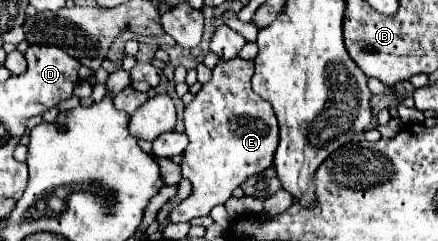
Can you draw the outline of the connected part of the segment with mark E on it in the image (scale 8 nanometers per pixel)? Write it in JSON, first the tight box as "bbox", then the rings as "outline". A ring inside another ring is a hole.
{"bbox":[170,59,278,221],"outline":[[[232,59],[232,61],[218,61],[214,75],[208,83],[202,85],[202,89],[194,95],[192,103],[184,111],[184,127],[188,135],[188,147],[184,151],[184,161],[180,163],[182,175],[190,179],[192,183],[192,195],[184,199],[172,213],[170,221],[190,221],[194,217],[204,217],[212,211],[216,205],[224,205],[236,187],[240,187],[248,177],[262,173],[264,169],[272,167],[274,161],[274,149],[278,147],[278,121],[274,117],[272,105],[268,101],[262,101],[262,97],[252,93],[250,79],[254,75],[254,63],[250,59]]]}

